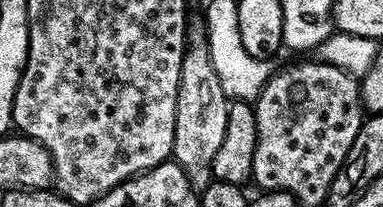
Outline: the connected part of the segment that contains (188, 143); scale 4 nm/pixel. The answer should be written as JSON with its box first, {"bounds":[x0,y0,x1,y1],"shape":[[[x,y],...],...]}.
{"bounds":[172,27,230,191],"shape":[[[200,27],[189,28],[184,38],[182,71],[178,79],[172,157],[176,164],[182,167],[192,188],[197,191],[202,191],[212,184],[214,155],[218,155],[218,147],[222,147],[222,139],[226,135],[230,97],[224,94],[224,89],[226,82],[218,75],[218,71],[214,71],[214,63],[210,61],[207,32]]]}

